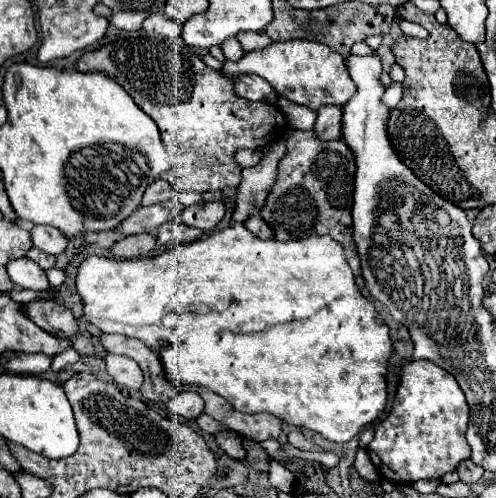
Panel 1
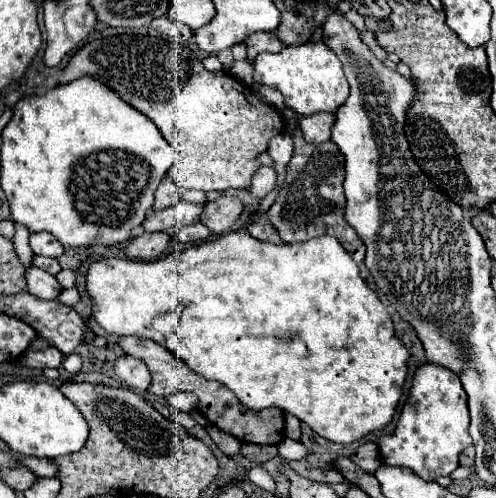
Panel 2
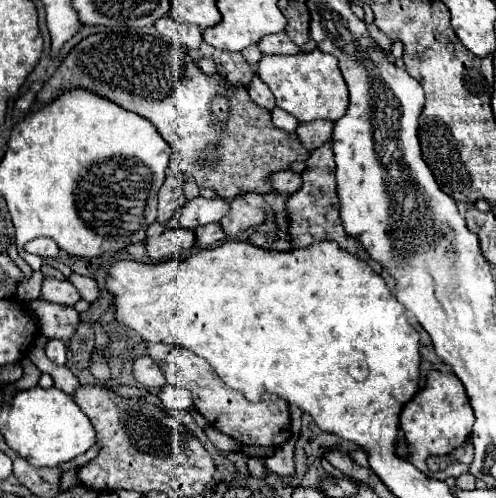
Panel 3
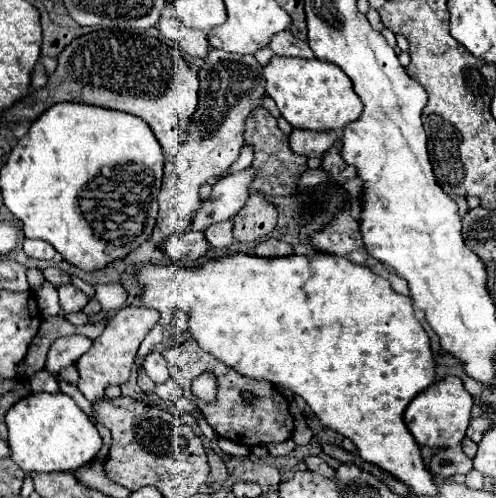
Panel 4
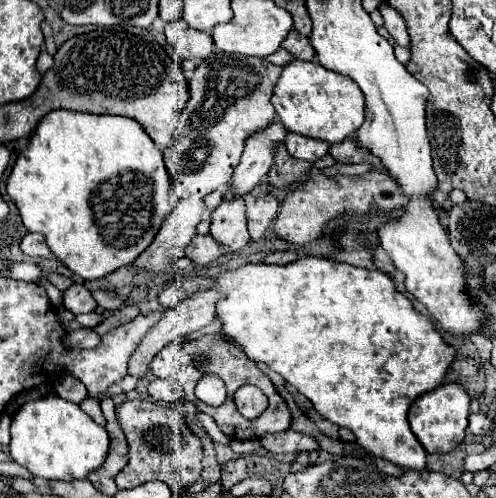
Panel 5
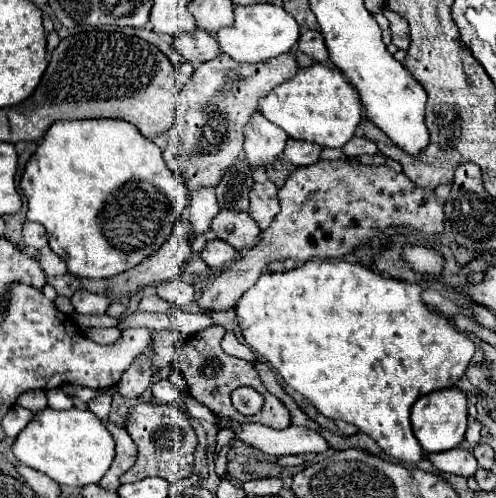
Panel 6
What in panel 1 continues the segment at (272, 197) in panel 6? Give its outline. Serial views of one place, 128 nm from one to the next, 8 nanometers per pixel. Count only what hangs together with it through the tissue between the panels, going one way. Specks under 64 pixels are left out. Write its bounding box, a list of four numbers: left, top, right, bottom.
[174,202,226,232]

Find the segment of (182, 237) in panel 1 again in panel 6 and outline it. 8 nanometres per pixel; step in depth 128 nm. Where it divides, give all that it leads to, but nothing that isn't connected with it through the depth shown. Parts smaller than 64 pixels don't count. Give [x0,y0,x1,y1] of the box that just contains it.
[210,210,260,250]

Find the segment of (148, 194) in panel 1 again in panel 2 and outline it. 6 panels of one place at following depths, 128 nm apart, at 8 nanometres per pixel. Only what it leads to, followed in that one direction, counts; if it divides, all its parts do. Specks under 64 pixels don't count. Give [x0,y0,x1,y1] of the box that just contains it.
[154,176,180,210]

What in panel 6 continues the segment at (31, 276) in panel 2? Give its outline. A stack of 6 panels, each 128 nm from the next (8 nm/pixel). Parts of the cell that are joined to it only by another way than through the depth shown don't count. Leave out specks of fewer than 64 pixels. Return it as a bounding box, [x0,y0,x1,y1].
[70,290,110,314]

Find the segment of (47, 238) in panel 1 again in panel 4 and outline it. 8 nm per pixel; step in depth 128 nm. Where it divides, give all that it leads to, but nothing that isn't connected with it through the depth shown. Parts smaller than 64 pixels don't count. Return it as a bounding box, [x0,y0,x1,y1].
[24,240,56,260]

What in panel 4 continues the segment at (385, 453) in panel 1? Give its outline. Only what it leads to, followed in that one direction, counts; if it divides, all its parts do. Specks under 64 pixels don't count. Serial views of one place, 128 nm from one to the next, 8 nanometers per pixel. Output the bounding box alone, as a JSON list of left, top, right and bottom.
[404,376,474,482]

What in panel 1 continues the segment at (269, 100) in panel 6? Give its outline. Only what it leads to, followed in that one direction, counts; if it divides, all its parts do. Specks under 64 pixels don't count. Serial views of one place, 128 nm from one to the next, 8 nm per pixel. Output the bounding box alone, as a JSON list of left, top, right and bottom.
[222,40,358,110]

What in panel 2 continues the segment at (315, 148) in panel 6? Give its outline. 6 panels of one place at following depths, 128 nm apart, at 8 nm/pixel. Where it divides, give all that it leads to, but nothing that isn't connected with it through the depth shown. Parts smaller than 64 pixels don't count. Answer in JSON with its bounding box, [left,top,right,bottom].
[300,112,334,144]

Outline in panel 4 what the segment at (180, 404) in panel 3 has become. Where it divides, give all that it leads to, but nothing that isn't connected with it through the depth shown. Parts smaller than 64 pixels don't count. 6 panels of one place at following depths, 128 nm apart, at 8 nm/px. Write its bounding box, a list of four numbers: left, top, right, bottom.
[154,378,182,402]

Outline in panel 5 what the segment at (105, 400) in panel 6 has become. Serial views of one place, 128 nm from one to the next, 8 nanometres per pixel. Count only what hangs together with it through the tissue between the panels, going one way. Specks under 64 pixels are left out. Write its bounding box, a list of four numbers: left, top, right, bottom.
[80,398,106,426]

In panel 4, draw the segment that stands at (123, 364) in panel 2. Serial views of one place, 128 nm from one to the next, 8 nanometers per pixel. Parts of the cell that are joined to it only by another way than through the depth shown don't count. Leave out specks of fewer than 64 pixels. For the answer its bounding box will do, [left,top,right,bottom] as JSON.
[142,352,168,384]

